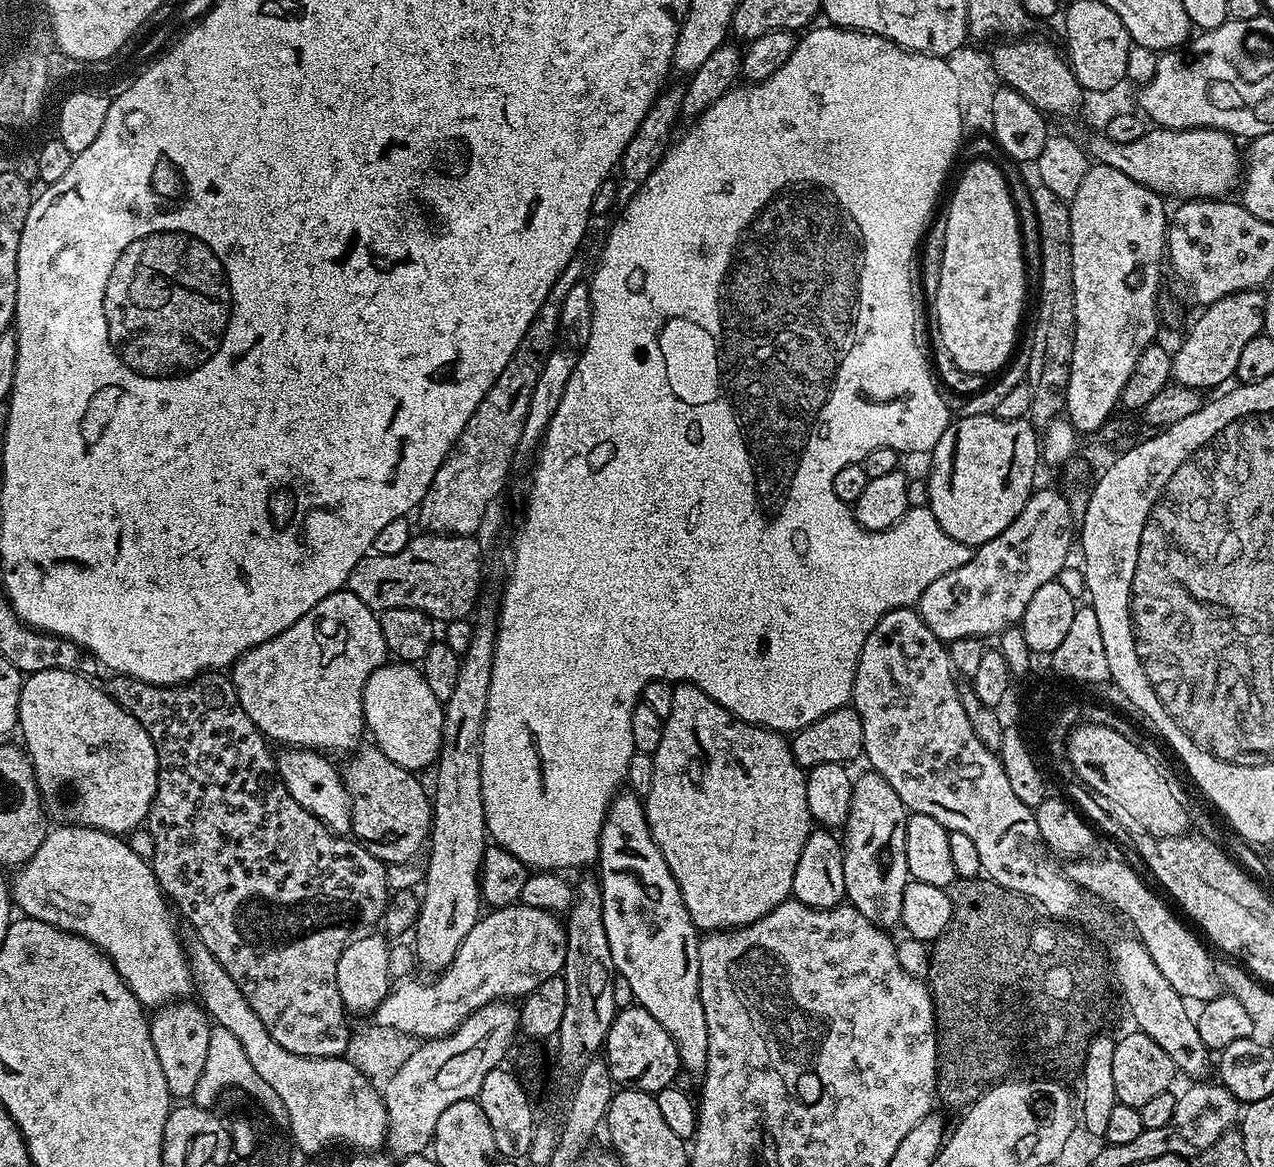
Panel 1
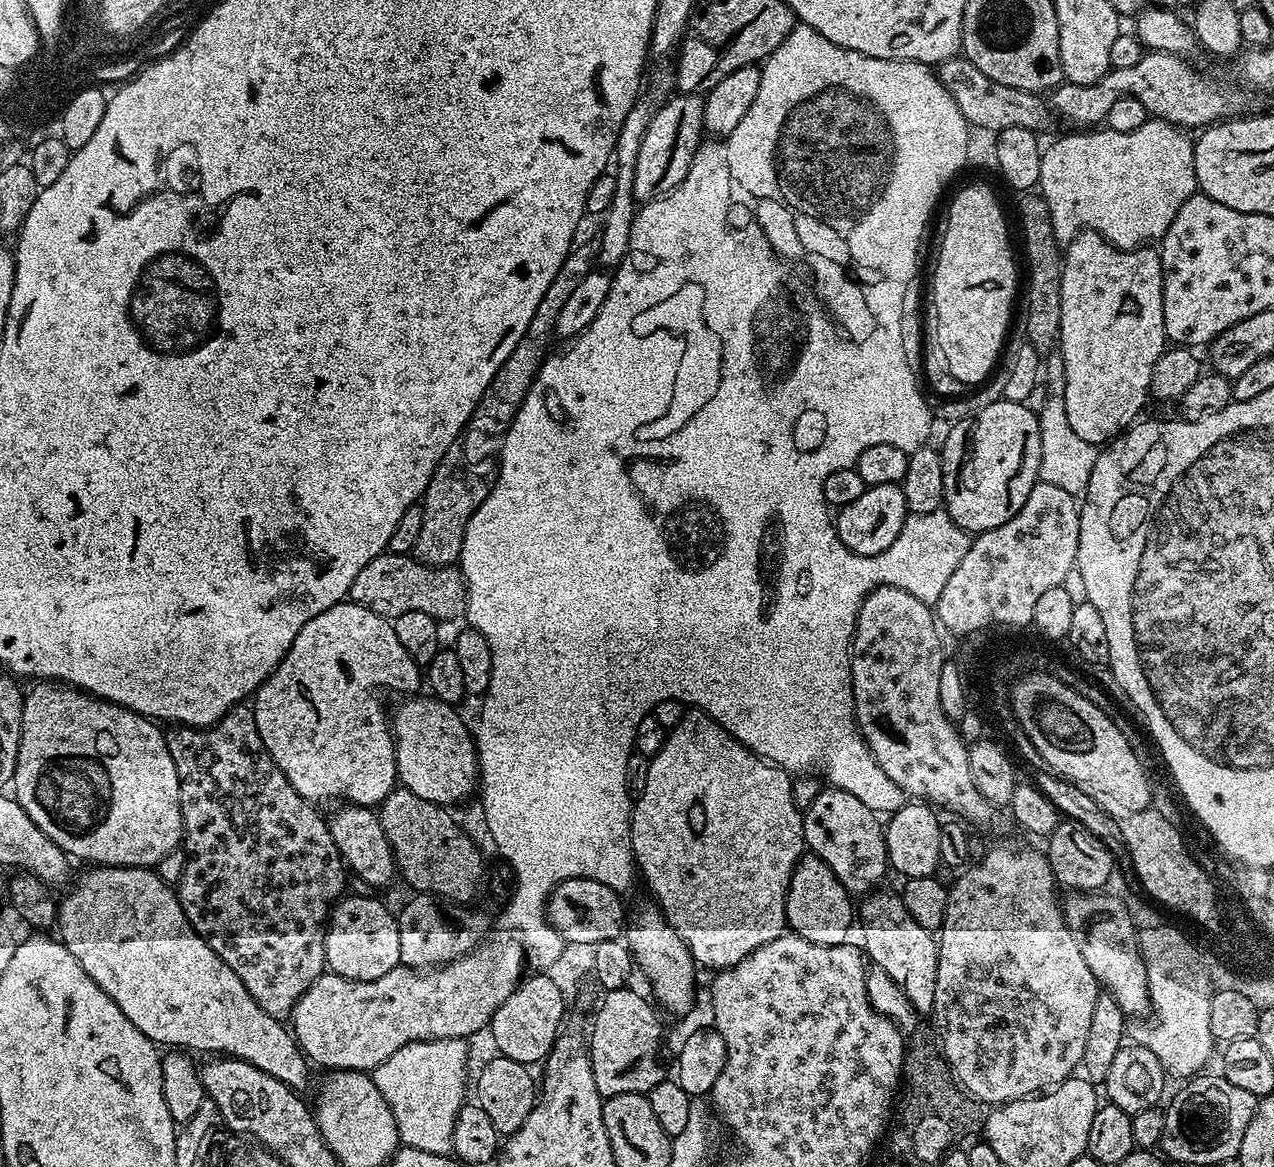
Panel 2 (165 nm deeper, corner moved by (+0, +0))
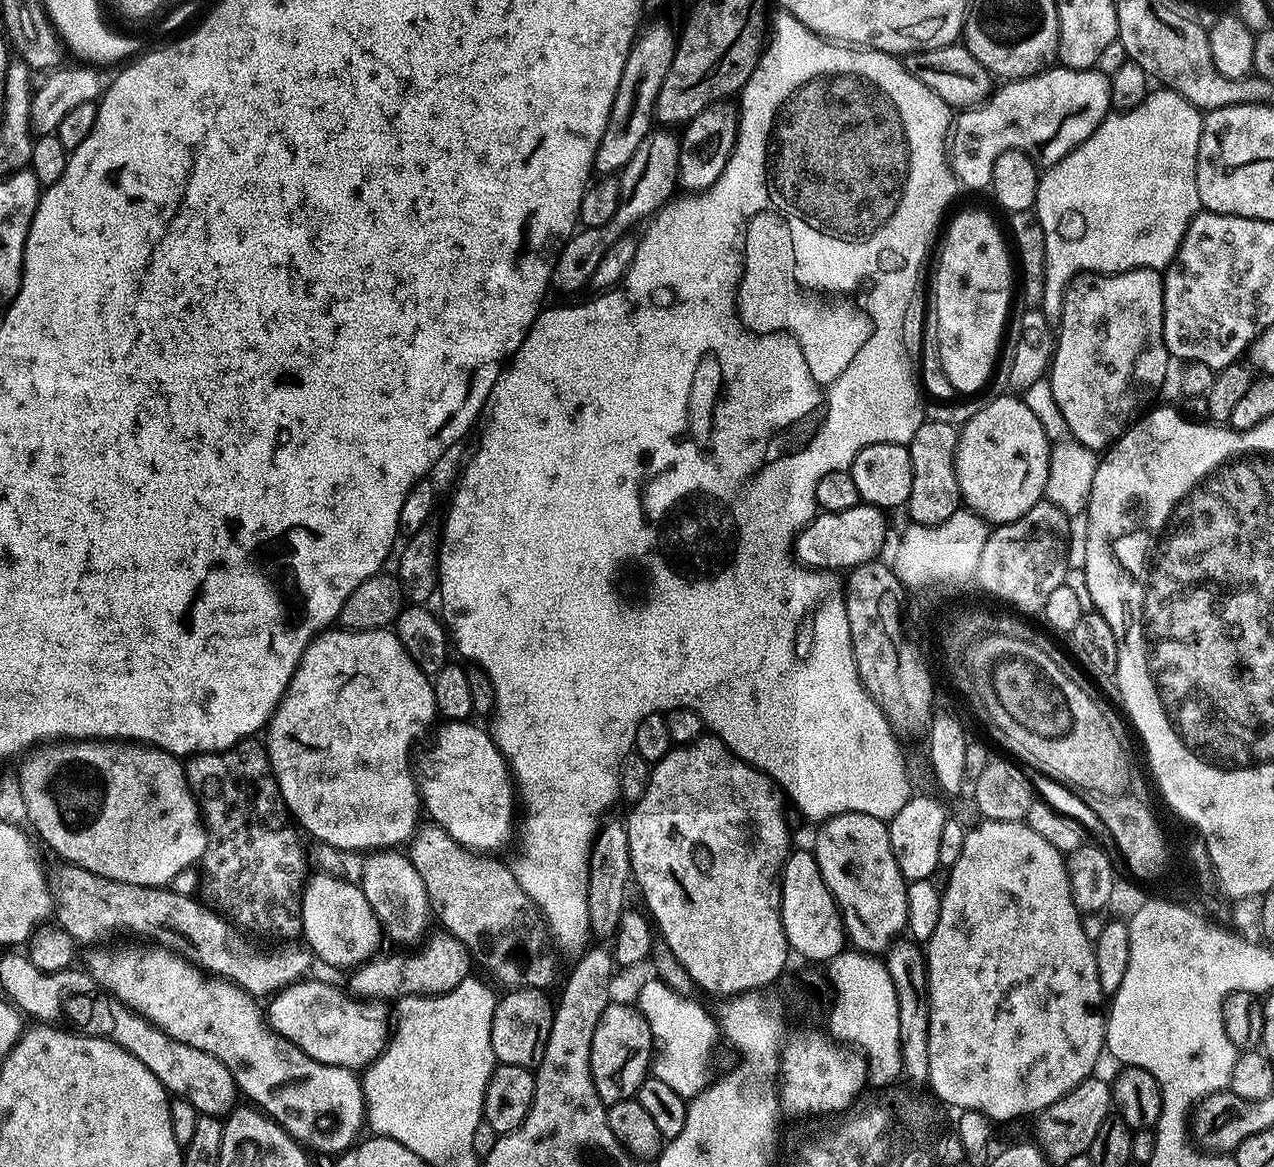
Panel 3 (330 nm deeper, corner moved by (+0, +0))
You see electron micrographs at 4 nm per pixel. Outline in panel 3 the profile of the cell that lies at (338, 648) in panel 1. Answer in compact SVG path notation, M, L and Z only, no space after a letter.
M375 628L375 629L374 629L374 630L366 630L366 631L365 631L365 632L353 632L353 631L351 631L351 630L325 630L325 631L323 631L323 632L321 632L321 633L320 633L320 635L318 635L318 636L316 636L316 637L314 637L314 638L313 638L313 640L311 640L311 641L310 641L310 643L308 643L308 649L307 649L307 650L305 650L305 652L304 652L304 653L303 653L303 654L302 654L302 658L301 658L301 659L300 659L300 661L299 661L299 662L298 662L298 666L297 666L297 667L296 667L296 669L295 669L295 670L294 670L294 674L293 674L293 675L292 675L292 677L291 677L291 678L290 678L290 682L289 682L289 683L288 683L288 689L286 689L286 691L284 691L284 697L282 697L282 698L281 698L281 700L280 700L280 704L279 704L279 705L278 705L278 706L277 706L277 708L276 708L276 712L275 712L275 714L274 714L274 715L272 715L272 718L271 718L271 720L269 720L269 721L268 721L268 727L267 727L267 729L266 729L266 735L268 735L268 744L267 744L267 743L266 743L266 751L267 751L267 754L268 754L268 761L269 761L269 762L270 762L270 766L271 766L271 767L272 767L272 774L273 774L273 776L275 776L275 778L276 778L276 784L277 784L277 785L278 785L278 786L279 786L279 787L280 787L280 797L281 797L281 798L282 798L282 799L284 799L284 807L285 807L285 809L286 809L286 811L287 811L287 813L288 813L288 815L289 815L289 817L291 817L291 819L292 819L292 820L293 820L293 821L295 821L295 823L296 823L296 824L297 824L297 825L299 825L299 827L300 827L300 828L301 828L301 829L303 829L303 828L302 828L302 827L304 827L304 828L305 828L305 830L306 830L306 831L308 831L308 832L309 832L309 834L310 834L310 835L312 835L312 836L313 836L313 838L314 838L314 839L316 839L316 840L321 840L321 842L322 842L322 843L324 843L324 844L329 844L329 846L330 846L330 847L332 847L332 848L337 848L337 850L338 850L338 851L340 851L340 852L364 852L364 853L363 853L363 854L372 854L372 853L374 853L374 852L376 852L376 851L377 851L377 850L392 850L392 849L395 849L395 848L396 848L396 847L397 847L397 846L402 846L402 845L398 845L398 844L404 844L404 843L405 843L405 844L404 844L404 845L407 845L407 844L408 844L408 843L409 843L409 841L411 841L411 840L412 840L412 839L413 839L413 837L414 837L414 836L415 836L415 835L416 835L416 833L417 833L417 831L418 831L418 825L419 825L419 824L420 824L420 823L421 823L421 821L420 821L420 822L419 822L419 820L420 820L420 812L421 812L421 816L422 816L422 801L421 801L421 798L420 798L420 789L419 789L419 787L418 787L418 776L417 776L417 773L416 773L416 772L415 772L415 771L414 771L414 760L413 760L413 764L412 764L412 743L414 743L414 742L415 742L415 740L416 740L416 739L418 739L418 738L419 738L419 736L424 736L424 735L426 735L426 734L427 734L427 732L428 732L428 727L430 727L430 728L429 728L429 732L430 732L430 729L431 729L431 728L432 728L432 727L433 727L433 725L435 725L435 724L436 724L436 723L437 723L437 720L438 720L438 713L437 713L437 710L436 710L436 703L435 703L435 702L434 702L434 690L433 690L433 689L432 689L432 680L431 680L431 679L430 679L430 677L429 677L429 676L427 676L427 675L426 675L426 673L425 673L425 672L423 672L423 671L422 671L422 669L420 669L420 668L419 668L419 666L418 666L418 665L416 665L416 663L415 663L415 662L414 662L414 658L410 658L410 654L406 654L406 646L402 646L402 642L401 642L401 641L400 641L400 640L399 640L399 639L398 639L398 637L396 637L396 634L395 634L395 631L392 631L392 630L389 630L389 629L388 629L388 628Z

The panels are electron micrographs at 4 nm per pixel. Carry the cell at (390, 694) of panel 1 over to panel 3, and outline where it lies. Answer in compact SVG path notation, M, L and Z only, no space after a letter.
M454 720L441 723L435 729L436 741L425 754L424 761L418 764L418 787L427 815L429 812L439 827L446 829L464 848L471 848L477 854L492 854L495 848L507 842L512 832L512 815L516 812L518 788L506 757L500 753L499 743L495 739L492 741L478 725L472 723Z

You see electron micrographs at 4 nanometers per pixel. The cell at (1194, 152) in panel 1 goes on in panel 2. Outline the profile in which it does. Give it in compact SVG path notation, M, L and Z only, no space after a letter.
M953 58L943 60L938 66L938 75L942 86L950 90L950 98L958 102L958 110L968 119L973 128L985 128L999 134L1002 130L1022 126L1026 130L1043 134L1054 121L1054 112L1049 101L1039 92L1014 90L1014 86L1002 86L978 70L969 60Z

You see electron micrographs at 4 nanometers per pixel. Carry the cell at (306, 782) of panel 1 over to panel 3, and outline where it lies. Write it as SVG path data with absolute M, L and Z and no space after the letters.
M378 850L367 857L364 864L364 877L358 880L360 888L366 894L366 902L374 910L374 914L380 923L380 931L388 936L396 944L412 944L415 940L423 941L429 935L428 923L433 923L434 913L432 903L426 894L426 886L422 886L422 878L418 870L414 870L411 859L407 855L402 856L398 850Z

